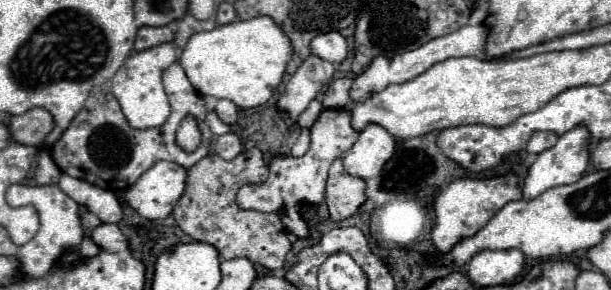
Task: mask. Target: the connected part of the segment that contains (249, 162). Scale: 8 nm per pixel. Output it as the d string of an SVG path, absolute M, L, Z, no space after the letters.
M259 148L243 150L235 160L223 160L217 158L217 154L209 154L187 170L187 186L173 208L173 218L193 240L215 246L223 260L247 258L271 270L281 268L287 252L291 250L291 242L279 214L241 210L235 202L235 194L243 184L265 182L267 176L269 168Z

